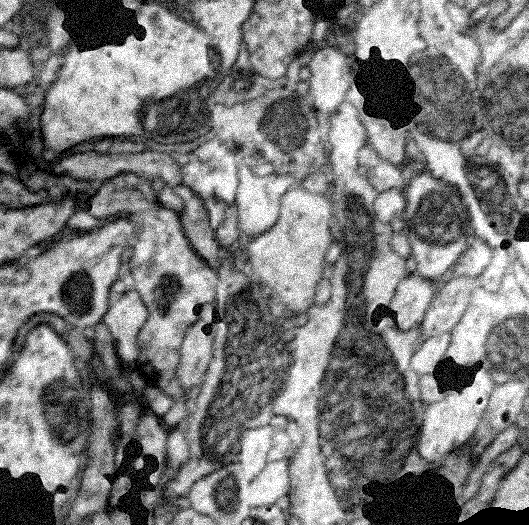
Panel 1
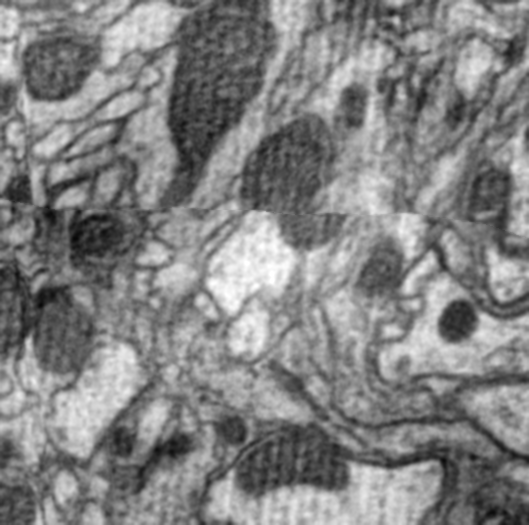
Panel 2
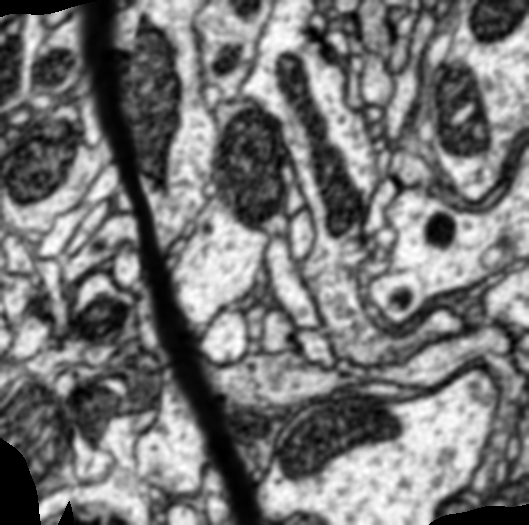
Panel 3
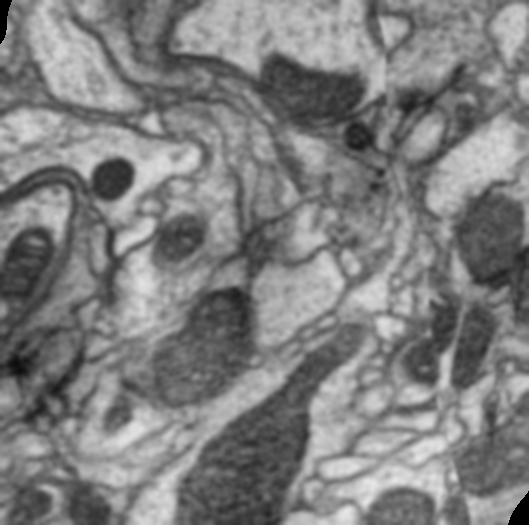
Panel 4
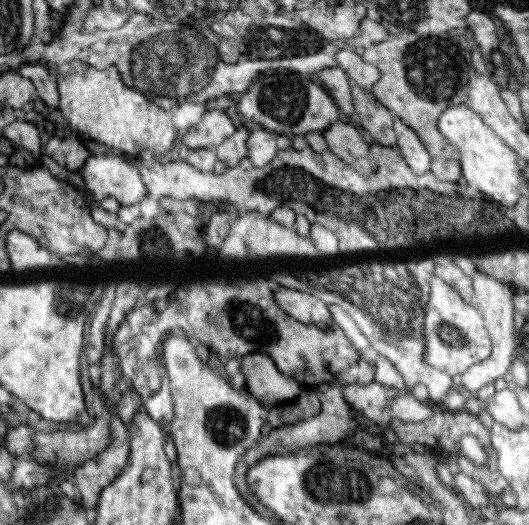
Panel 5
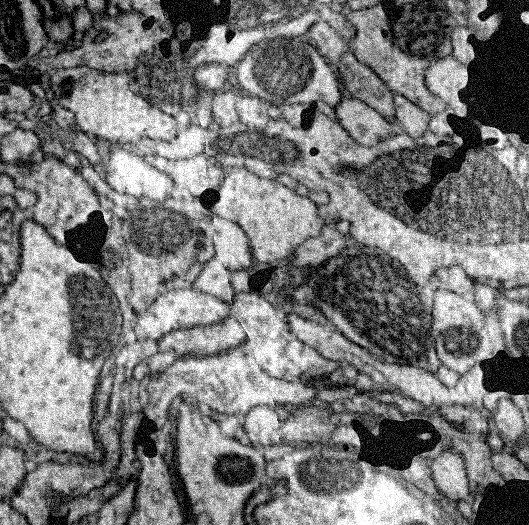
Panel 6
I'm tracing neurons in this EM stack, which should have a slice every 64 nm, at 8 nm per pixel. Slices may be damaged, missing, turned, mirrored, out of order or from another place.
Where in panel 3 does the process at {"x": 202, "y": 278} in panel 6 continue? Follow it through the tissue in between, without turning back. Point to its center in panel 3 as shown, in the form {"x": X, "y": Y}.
{"x": 224, "y": 342}

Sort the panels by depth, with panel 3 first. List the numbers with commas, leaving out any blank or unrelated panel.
3, 2, 4, 5, 1, 6

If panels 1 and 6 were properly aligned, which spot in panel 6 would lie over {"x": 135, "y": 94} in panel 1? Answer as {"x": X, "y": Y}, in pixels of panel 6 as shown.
{"x": 58, "y": 356}

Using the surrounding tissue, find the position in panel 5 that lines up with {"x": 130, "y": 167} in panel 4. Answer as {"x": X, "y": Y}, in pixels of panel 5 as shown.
{"x": 208, "y": 411}

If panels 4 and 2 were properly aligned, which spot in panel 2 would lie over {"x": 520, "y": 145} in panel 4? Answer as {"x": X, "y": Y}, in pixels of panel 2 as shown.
{"x": 58, "y": 430}

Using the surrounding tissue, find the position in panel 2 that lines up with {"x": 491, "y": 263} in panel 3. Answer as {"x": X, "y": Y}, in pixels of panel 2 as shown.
{"x": 489, "y": 368}

